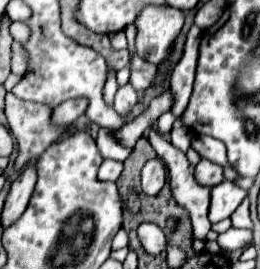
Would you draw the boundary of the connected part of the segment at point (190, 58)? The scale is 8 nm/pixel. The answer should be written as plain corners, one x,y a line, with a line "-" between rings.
192,26
186,34
186,42
184,42
184,52
182,58
178,60
178,64
174,66
172,78
170,78
170,92
172,92
172,108
170,112
178,118
190,98
192,92
192,82
194,82
194,70
196,70
196,60
198,60
198,44
200,44
200,36
202,30
198,26

